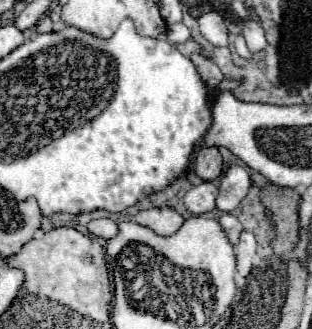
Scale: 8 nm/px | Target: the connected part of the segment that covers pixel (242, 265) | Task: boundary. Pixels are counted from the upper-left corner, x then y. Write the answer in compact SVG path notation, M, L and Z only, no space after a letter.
M243 231L239 237L239 245L235 247L237 253L237 269L239 273L247 275L251 271L251 259L255 257L255 237L249 231Z

